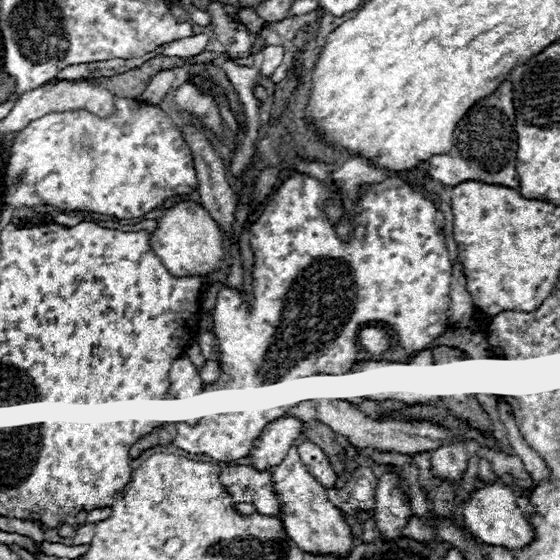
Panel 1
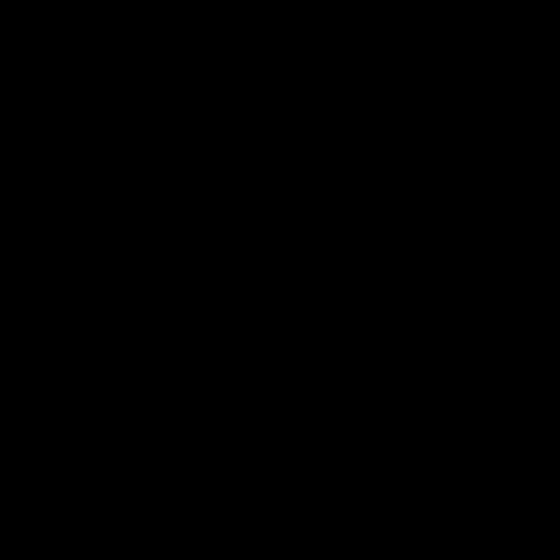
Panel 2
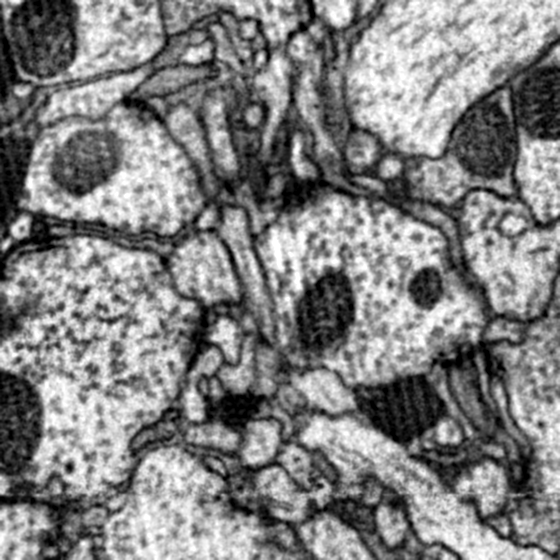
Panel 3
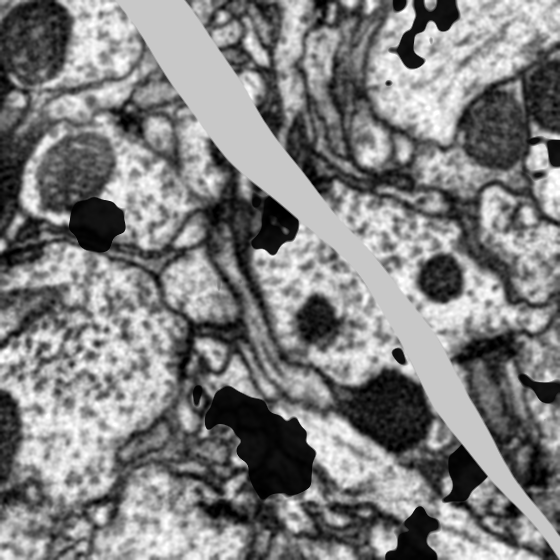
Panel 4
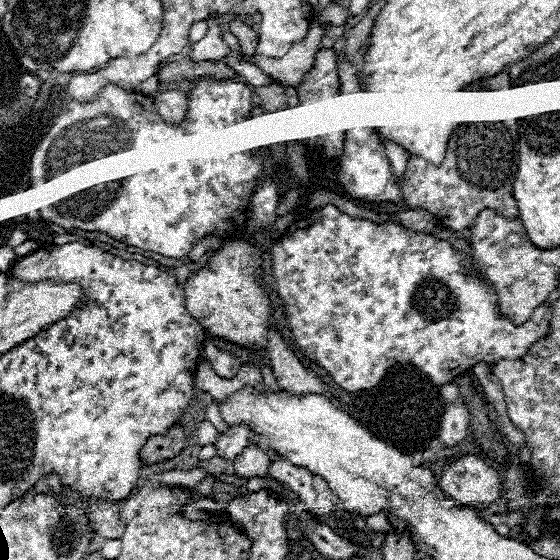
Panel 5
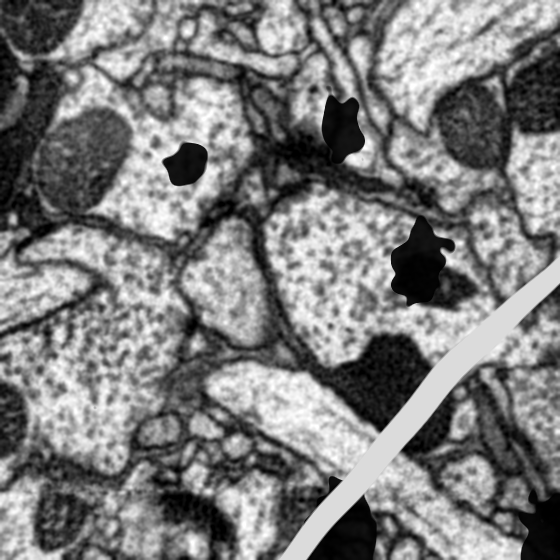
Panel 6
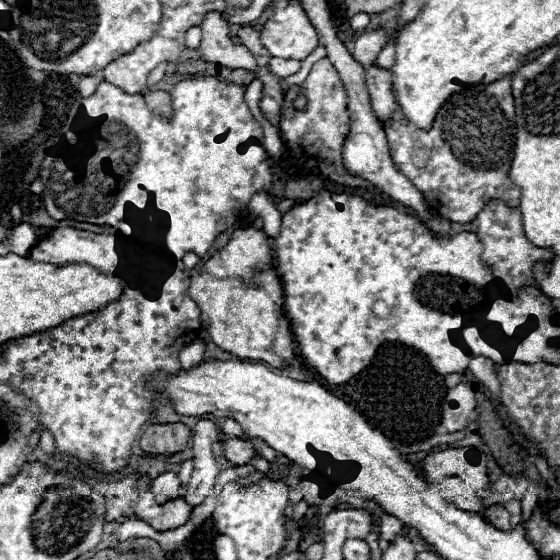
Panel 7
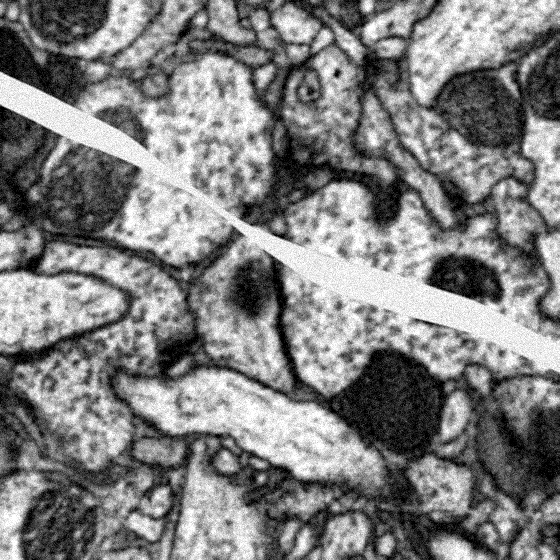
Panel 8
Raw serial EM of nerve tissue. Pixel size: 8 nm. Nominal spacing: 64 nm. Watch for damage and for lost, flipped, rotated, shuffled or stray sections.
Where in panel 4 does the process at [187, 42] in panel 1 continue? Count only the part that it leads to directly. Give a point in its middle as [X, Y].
[231, 35]

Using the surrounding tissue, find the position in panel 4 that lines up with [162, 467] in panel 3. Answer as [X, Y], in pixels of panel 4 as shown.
[150, 476]

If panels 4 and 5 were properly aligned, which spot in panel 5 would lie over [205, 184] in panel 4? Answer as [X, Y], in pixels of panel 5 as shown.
[229, 183]

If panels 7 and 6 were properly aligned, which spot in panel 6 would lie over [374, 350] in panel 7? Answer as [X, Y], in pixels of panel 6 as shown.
[364, 339]

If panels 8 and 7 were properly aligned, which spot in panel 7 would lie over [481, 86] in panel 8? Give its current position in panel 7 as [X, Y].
[475, 98]

